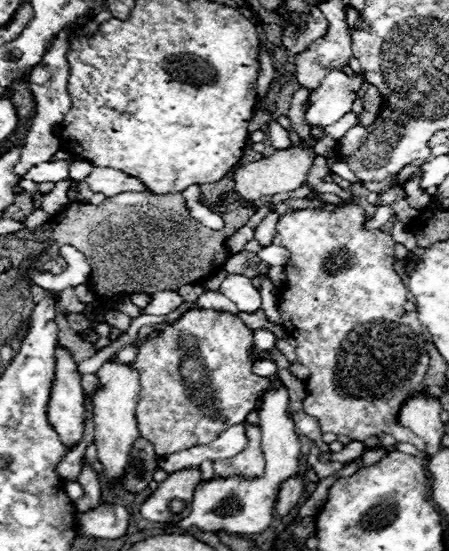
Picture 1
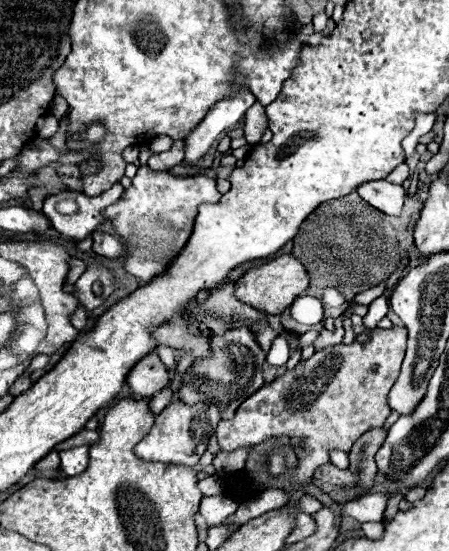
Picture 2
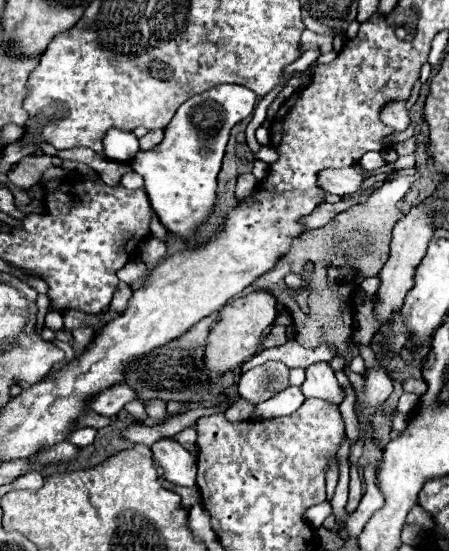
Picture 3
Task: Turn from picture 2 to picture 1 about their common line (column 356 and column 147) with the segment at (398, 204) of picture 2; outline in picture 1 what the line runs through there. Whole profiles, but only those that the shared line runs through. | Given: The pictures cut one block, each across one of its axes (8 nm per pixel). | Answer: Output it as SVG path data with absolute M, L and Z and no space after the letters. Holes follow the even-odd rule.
M94 168L86 182L90 184L92 192L102 192L106 196L114 196L120 192L148 192L148 188L138 178L112 168Z

